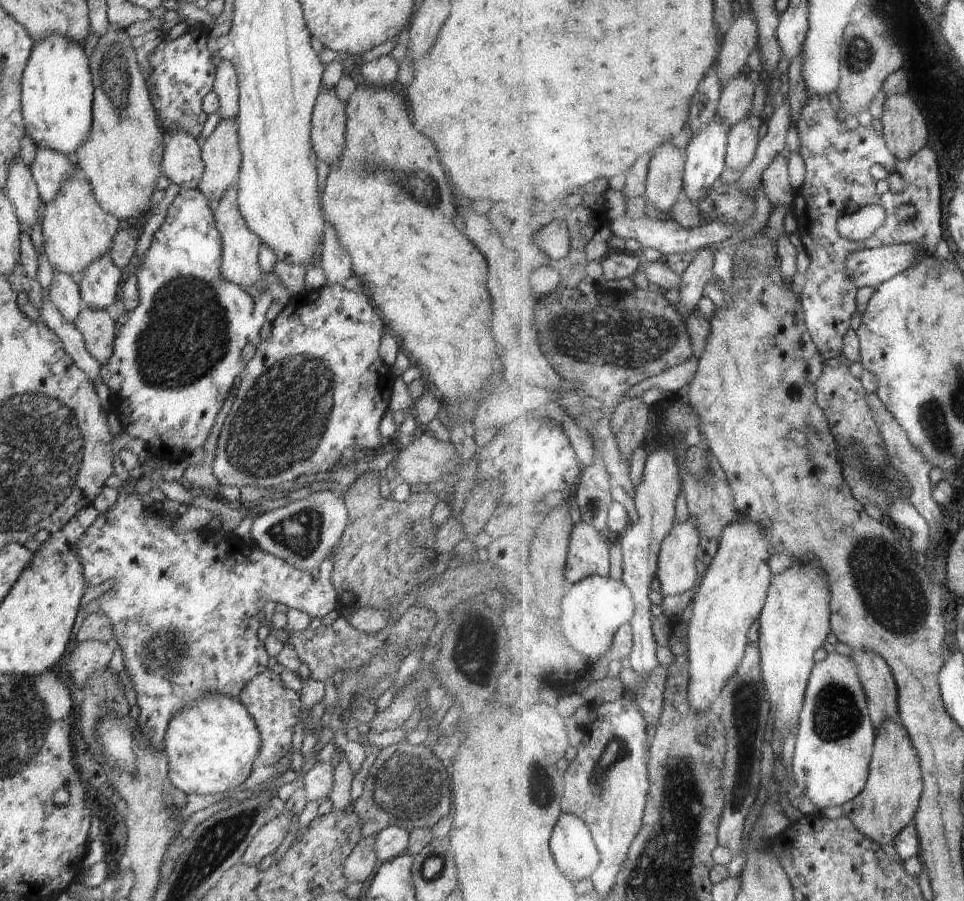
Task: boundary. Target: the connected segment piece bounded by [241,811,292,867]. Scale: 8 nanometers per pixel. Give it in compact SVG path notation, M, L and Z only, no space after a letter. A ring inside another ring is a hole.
M284 811L260 828L241 856L241 862L256 867L262 858L274 854L290 830L291 818L291 812Z

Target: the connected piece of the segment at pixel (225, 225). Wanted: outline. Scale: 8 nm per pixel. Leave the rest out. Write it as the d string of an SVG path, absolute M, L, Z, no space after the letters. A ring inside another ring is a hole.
M236 185L228 187L225 195L217 200L217 207L213 211L213 215L216 228L221 234L223 254L221 262L222 276L243 289L252 286L252 284L254 285L258 280L267 280L267 277L260 270L258 264L261 240L247 227L240 214L237 203Z

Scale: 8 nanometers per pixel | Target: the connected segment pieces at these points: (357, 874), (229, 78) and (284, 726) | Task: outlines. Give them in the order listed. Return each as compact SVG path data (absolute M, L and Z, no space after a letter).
M376 832L362 837L345 860L343 875L348 884L372 878L379 859L375 851L376 837Z
M222 59L215 72L213 91L218 95L222 119L236 119L239 109L239 88L235 66Z
M268 668L249 680L239 694L239 701L254 719L260 733L261 745L258 757L264 764L269 765L276 764L292 750L294 727L299 721L301 707L299 693L282 684L279 672Z

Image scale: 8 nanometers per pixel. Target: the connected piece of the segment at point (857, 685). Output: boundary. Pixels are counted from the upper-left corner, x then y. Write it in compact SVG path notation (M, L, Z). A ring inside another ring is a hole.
M837 652L830 653L823 662L815 666L803 710L804 716L792 763L798 787L803 796L809 797L819 809L843 807L858 798L867 787L878 738L877 728L871 719L868 695L861 679L859 664L856 664L854 657Z

